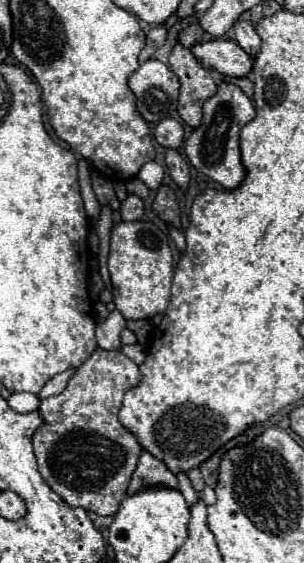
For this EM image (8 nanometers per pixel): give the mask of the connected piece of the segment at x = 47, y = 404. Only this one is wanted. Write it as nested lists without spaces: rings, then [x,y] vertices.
[[[98,348],[68,380],[64,392],[50,396],[40,402],[38,412],[44,424],[34,432],[32,444],[38,460],[38,470],[46,484],[72,508],[84,508],[86,512],[96,512],[100,516],[114,516],[124,500],[124,490],[128,488],[128,478],[136,468],[136,458],[140,456],[140,444],[128,430],[124,430],[116,418],[124,394],[140,382],[138,364],[126,358],[120,350]]]

